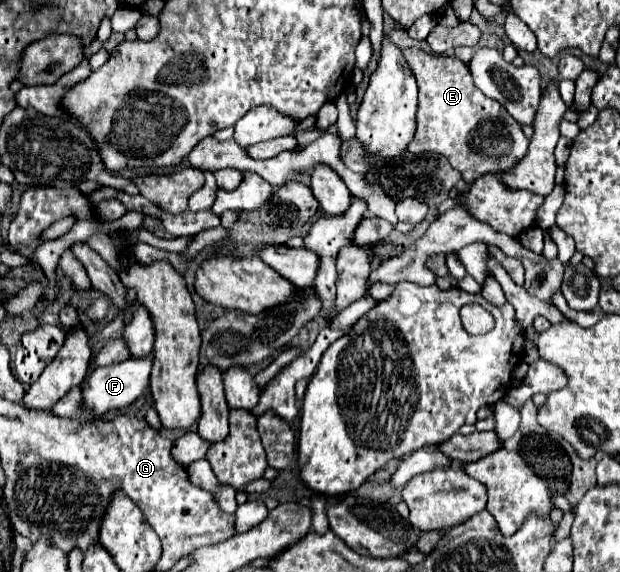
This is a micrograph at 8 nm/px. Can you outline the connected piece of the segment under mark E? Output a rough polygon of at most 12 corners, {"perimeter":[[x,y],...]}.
{"perimeter":[[403,52],[419,86],[409,152],[465,184],[505,174],[529,140],[457,58]]}

